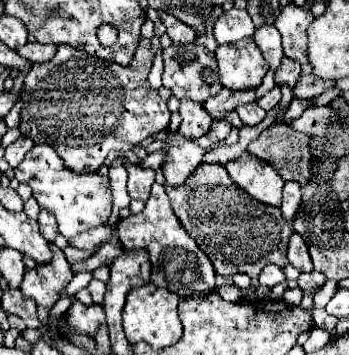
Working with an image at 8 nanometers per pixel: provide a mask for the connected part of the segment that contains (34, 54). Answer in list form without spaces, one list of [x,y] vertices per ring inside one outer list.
[[[33,42],[33,44],[25,44],[17,50],[17,54],[21,54],[23,58],[39,64],[39,62],[49,62],[57,52],[57,46],[51,46],[51,44],[39,44],[39,42]]]

